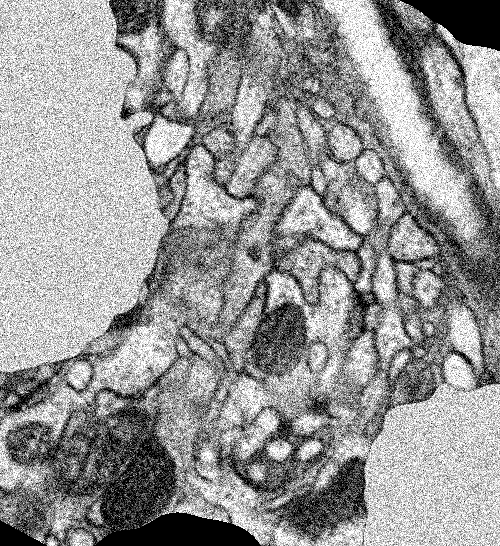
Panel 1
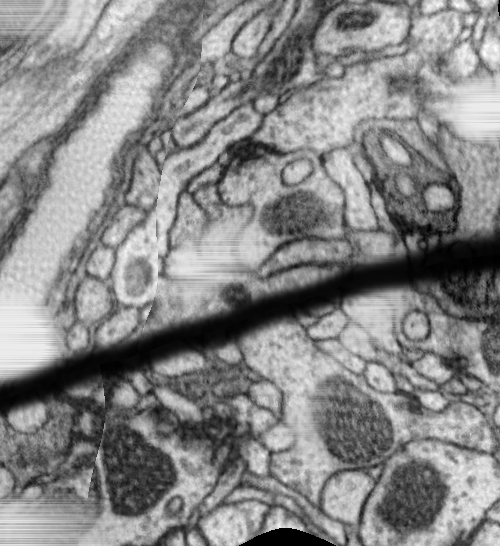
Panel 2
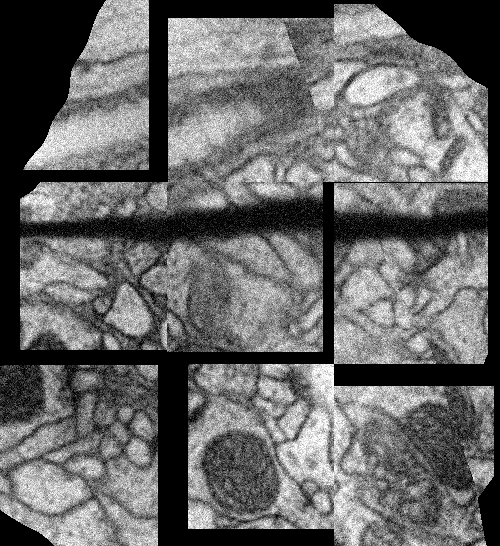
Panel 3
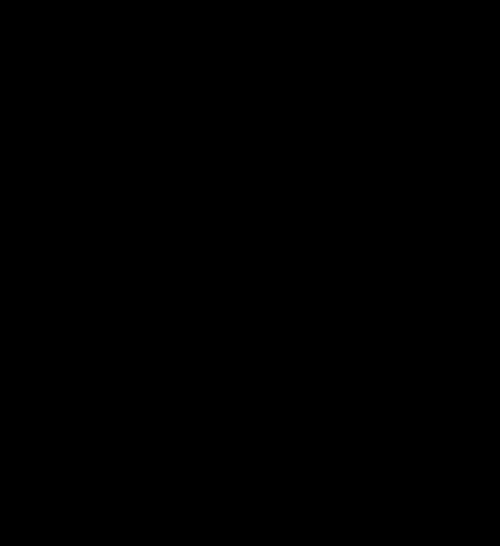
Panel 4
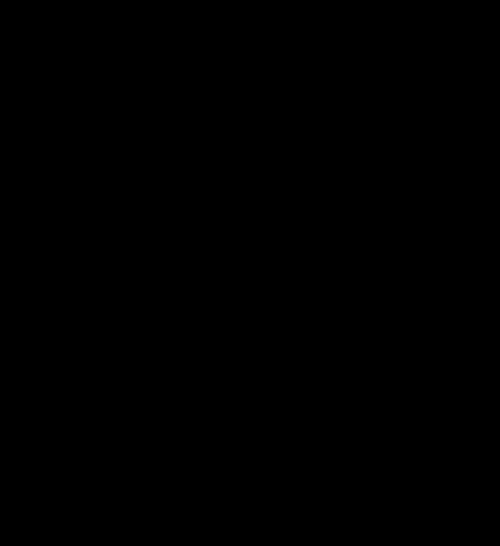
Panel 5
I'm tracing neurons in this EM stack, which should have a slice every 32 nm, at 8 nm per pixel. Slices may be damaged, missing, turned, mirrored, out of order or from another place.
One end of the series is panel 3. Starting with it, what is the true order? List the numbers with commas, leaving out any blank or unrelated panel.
3, 1, 2

